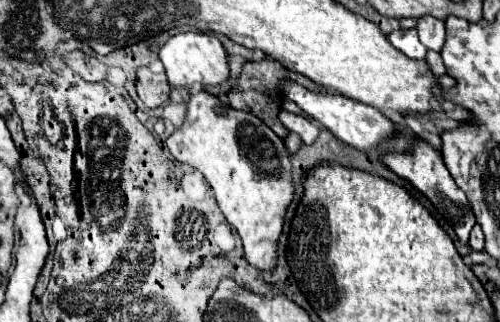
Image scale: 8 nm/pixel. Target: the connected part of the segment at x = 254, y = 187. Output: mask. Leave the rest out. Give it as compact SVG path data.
M197 92L187 104L185 124L167 138L167 148L177 162L189 164L207 178L221 212L243 240L247 262L273 272L285 214L295 198L291 160L283 140L257 116L233 110L209 92Z

